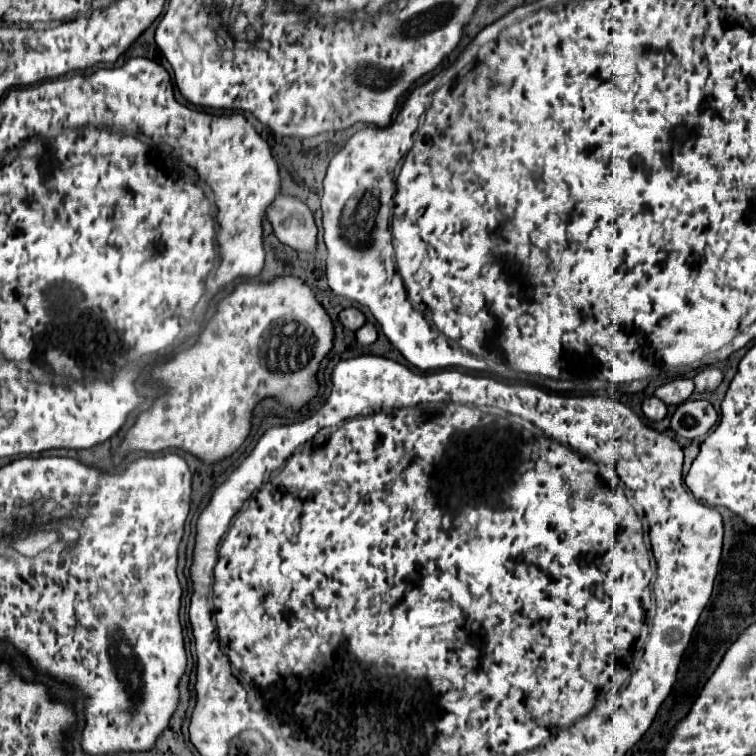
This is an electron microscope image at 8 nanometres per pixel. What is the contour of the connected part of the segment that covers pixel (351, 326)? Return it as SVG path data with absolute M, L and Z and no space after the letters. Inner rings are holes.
M345 308L341 314L339 314L339 320L341 324L347 328L347 330L359 330L363 324L365 324L365 314L359 310L359 308Z

